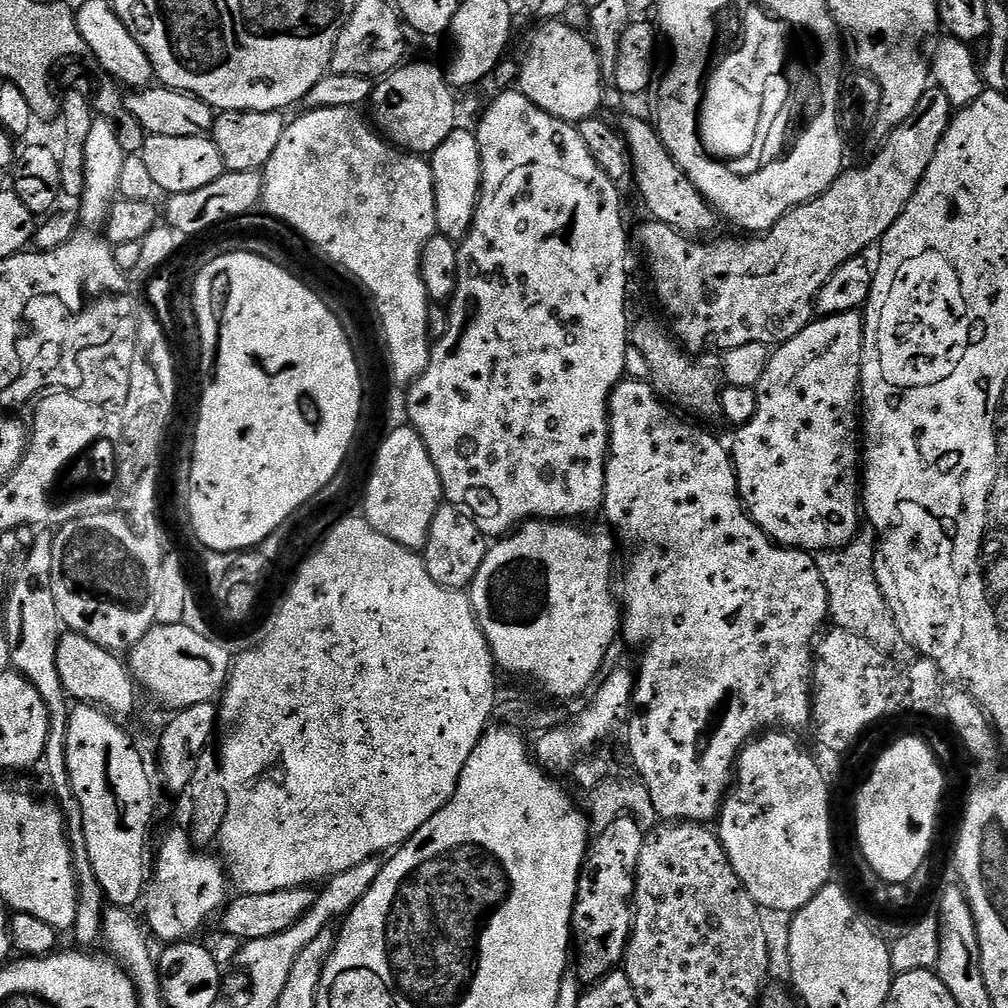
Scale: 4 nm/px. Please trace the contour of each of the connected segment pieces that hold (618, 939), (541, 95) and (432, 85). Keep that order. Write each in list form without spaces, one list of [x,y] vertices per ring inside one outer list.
[[[624,815],[610,822],[605,829],[597,831],[588,845],[588,854],[576,881],[576,904],[572,907],[574,975],[581,985],[595,984],[623,961],[628,939],[632,936],[634,908],[630,901],[636,895],[636,867],[642,854],[645,835],[645,830],[640,828],[639,822],[632,815]]]
[[[545,19],[532,36],[524,61],[519,61],[518,91],[534,106],[546,110],[559,120],[579,122],[597,115],[604,100],[604,84],[600,81],[602,69],[596,46],[587,35],[563,24],[563,19]]]
[[[401,63],[399,68],[375,81],[370,99],[371,119],[395,147],[413,154],[431,154],[457,128],[458,96],[448,84],[441,65],[408,63]]]

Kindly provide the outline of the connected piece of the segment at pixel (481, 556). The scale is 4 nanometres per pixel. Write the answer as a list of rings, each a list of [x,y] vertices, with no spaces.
[[[444,502],[441,503],[438,514],[434,514],[434,522],[430,526],[422,555],[426,570],[434,582],[442,587],[464,590],[478,574],[478,566],[482,566],[489,547],[489,537],[484,535],[484,531],[476,525],[465,509]]]

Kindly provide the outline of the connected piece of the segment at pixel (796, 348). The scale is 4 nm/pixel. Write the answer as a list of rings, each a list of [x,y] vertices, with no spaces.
[[[847,312],[846,314],[838,314],[837,316],[826,316],[823,318],[813,319],[811,324],[805,326],[801,332],[794,334],[794,338],[790,338],[785,344],[779,345],[769,355],[768,365],[762,374],[762,378],[756,383],[756,397],[758,398],[758,410],[754,410],[754,418],[750,418],[750,422],[739,425],[736,436],[736,441],[730,444],[730,455],[736,465],[736,484],[740,487],[740,499],[744,502],[744,507],[749,516],[761,530],[769,536],[770,539],[776,541],[778,544],[783,544],[785,548],[799,548],[806,552],[819,554],[822,552],[830,552],[837,548],[845,548],[851,540],[856,536],[858,529],[862,524],[862,420],[858,415],[858,393],[860,391],[860,368],[864,364],[866,355],[866,340],[864,344],[864,320],[860,312]]]

